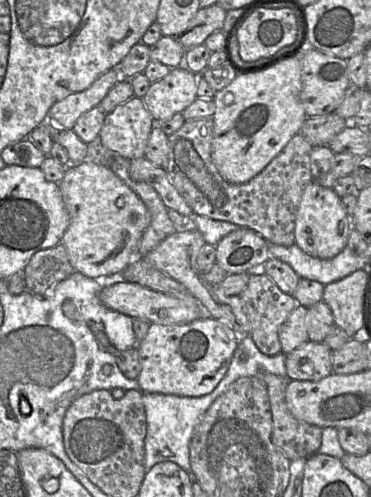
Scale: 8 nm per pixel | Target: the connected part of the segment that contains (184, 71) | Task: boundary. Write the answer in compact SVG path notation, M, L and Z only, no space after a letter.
M185 66L170 69L162 79L151 83L142 97L155 123L182 113L197 98L199 75Z

